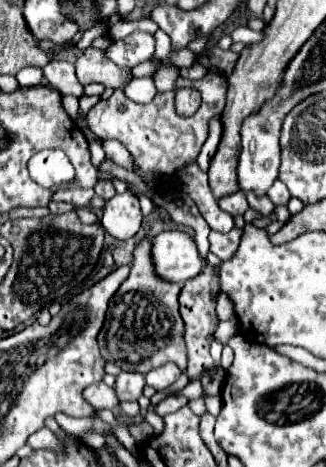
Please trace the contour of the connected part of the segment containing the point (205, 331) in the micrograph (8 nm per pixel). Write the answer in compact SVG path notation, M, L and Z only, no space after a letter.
M210 264L196 278L188 280L180 292L180 316L184 320L184 342L188 348L186 374L190 380L198 378L204 370L214 366L210 358L210 342L212 342L212 332L218 326L218 318L216 318L214 302L212 302L212 296L216 294L218 294L218 272Z

